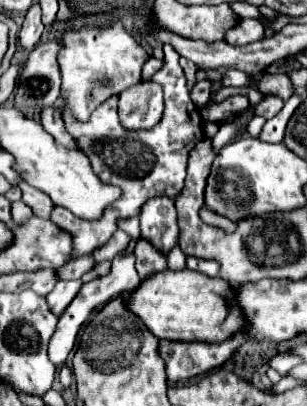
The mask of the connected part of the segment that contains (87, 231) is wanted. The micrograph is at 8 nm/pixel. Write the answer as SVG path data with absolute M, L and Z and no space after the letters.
M163 45L163 51L165 51L165 65L159 73L151 77L151 81L157 81L163 87L165 108L163 119L153 129L147 131L123 129L117 119L117 99L109 99L103 105L99 105L91 115L91 119L85 123L77 121L75 117L71 117L67 109L63 109L65 127L79 141L81 151L91 159L95 173L105 183L113 183L123 189L121 199L117 199L117 203L111 205L109 209L105 209L99 221L83 221L75 217L69 209L55 207L51 221L73 235L75 257L89 255L101 245L105 245L117 231L117 221L139 215L145 201L153 197L161 197L163 193L169 199L175 199L183 189L189 151L195 147L195 143L203 139L203 129L201 129L203 119L199 115L199 107L193 105L189 97L187 79L179 65L179 53L173 49L173 45Z

